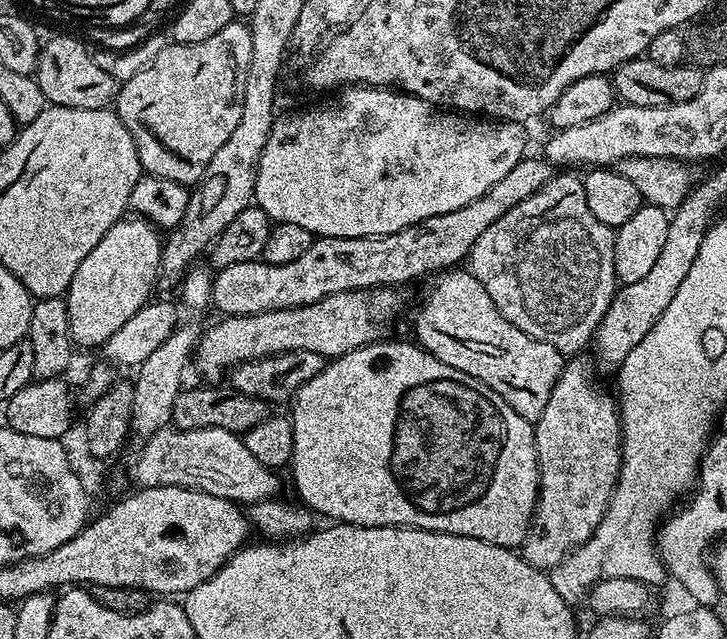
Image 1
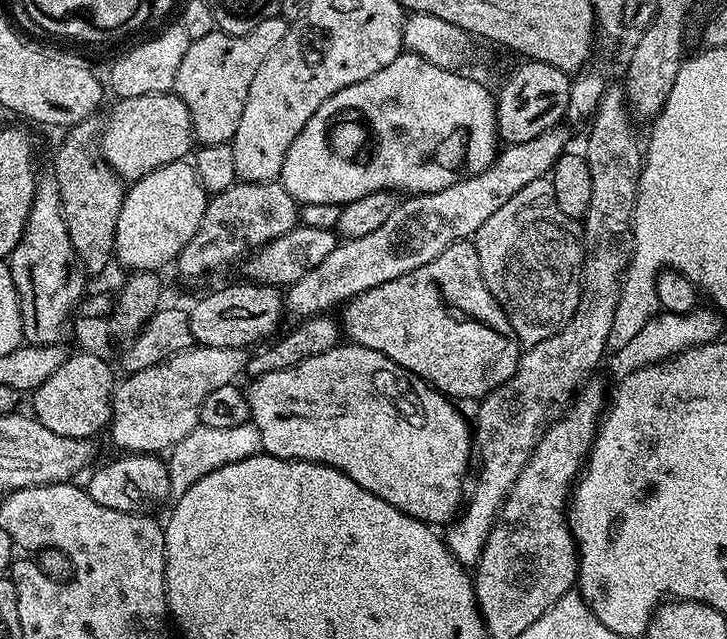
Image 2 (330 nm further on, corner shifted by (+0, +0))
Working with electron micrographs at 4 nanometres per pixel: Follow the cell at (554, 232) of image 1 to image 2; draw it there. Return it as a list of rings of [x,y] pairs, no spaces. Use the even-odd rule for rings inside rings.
[[[541,178],[522,186],[475,234],[482,278],[508,315],[521,345],[531,346],[558,334],[578,310],[584,245],[572,228],[574,222],[558,210],[551,179]]]

